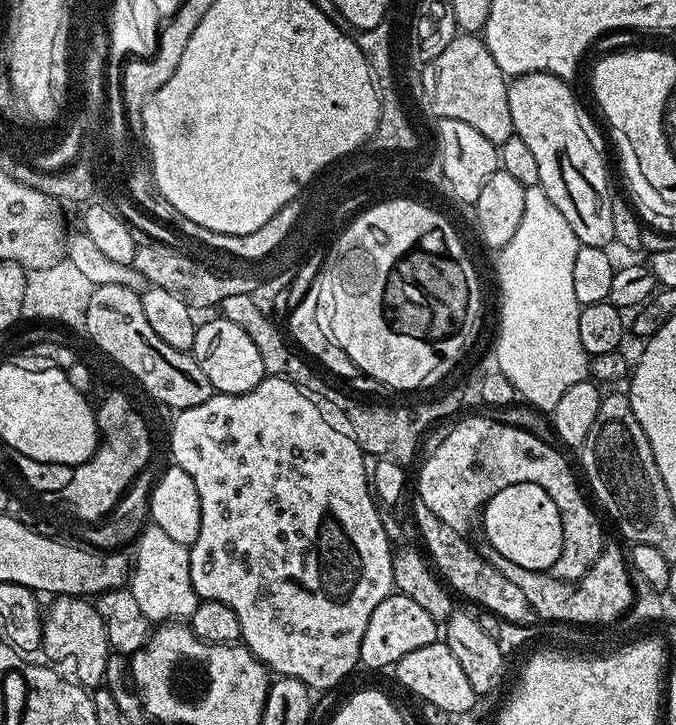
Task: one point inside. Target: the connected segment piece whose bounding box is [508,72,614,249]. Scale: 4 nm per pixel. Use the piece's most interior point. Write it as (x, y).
(573, 173)

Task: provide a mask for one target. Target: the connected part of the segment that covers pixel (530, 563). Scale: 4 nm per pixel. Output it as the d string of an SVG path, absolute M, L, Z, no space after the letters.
M522 482L514 486L506 486L506 490L498 490L484 505L482 524L484 520L484 536L488 539L487 547L497 551L500 560L511 565L513 568L525 568L531 572L548 572L562 554L562 520L559 518L558 507L554 504L554 498L542 490L542 486Z

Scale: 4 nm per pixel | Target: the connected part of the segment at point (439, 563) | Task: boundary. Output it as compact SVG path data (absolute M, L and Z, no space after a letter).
M417 499L413 504L412 512L416 515L416 528L420 531L421 542L425 544L423 547L426 549L427 559L431 561L435 571L443 577L453 593L461 592L466 599L480 604L476 606L483 611L494 613L504 624L532 626L537 623L538 617L530 602L526 602L519 586L515 582L510 582L503 567L496 568L500 566L488 560L481 549L474 548L464 537L467 535L461 529L442 522L442 518L438 518L438 514L434 514L434 510L426 506L426 502Z

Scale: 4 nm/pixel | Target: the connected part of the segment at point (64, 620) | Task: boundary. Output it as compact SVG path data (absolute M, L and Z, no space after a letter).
M58 596L51 601L53 604L47 606L43 613L43 645L42 652L52 660L69 660L72 663L71 679L81 684L83 688L95 690L105 683L104 671L108 668L108 656L110 649L108 646L108 635L106 634L106 624L102 622L102 616L98 614L95 603L91 599L78 596Z

